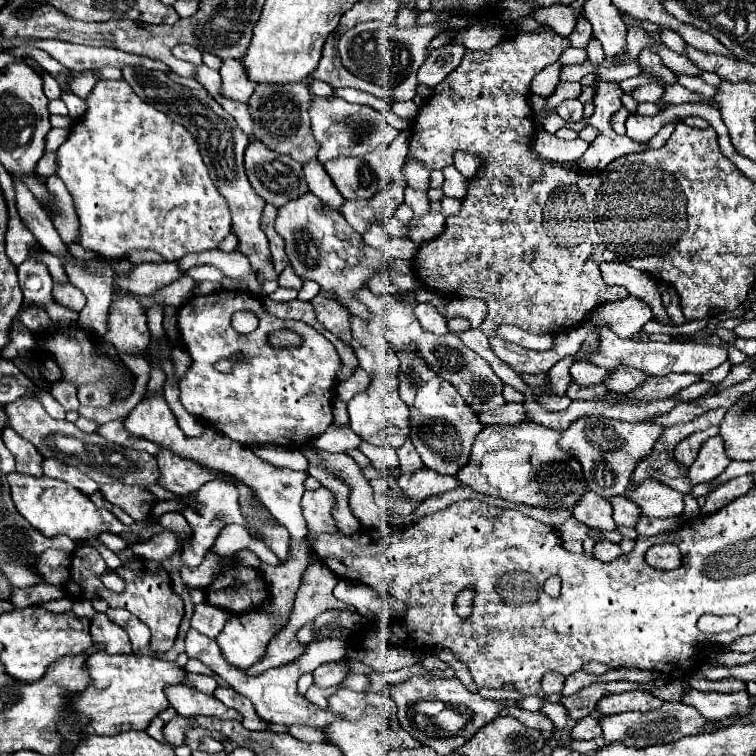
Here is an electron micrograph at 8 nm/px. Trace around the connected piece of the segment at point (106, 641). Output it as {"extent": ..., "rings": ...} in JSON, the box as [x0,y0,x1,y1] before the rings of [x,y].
{"extent":[91,612,131,654],"rings":[[[97,612],[95,618],[91,620],[91,638],[93,644],[103,644],[103,652],[107,654],[121,654],[121,652],[131,652],[131,644],[123,628],[117,628],[117,624],[111,624],[111,620]]]}

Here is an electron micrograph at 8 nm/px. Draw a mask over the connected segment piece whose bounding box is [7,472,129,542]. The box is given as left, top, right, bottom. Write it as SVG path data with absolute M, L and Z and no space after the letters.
M13 472L7 476L9 486L11 486L11 498L19 514L33 526L37 528L43 536L55 538L55 536L69 536L73 540L91 540L99 536L101 532L113 532L113 534L123 534L129 532L125 524L121 524L109 510L99 510L87 496L83 496L77 488L63 484L59 480L51 480L47 476L35 478L27 474Z

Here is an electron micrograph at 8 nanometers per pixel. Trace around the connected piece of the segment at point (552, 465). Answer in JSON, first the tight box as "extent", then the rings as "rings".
{"extent":[457,420,587,508],"rings":[[[523,420],[515,428],[511,428],[507,424],[497,424],[497,426],[493,426],[493,430],[499,430],[499,438],[491,440],[491,446],[489,446],[489,426],[483,426],[483,430],[477,434],[469,462],[457,472],[457,478],[461,484],[471,486],[477,492],[493,494],[493,496],[499,496],[499,498],[515,502],[515,504],[521,502],[521,504],[529,504],[529,506],[547,506],[547,508],[571,508],[571,504],[575,504],[575,500],[579,500],[579,496],[583,496],[583,492],[587,490],[583,472],[579,468],[579,462],[571,460],[557,446],[557,440],[561,436],[559,432],[543,428],[529,420]]]}

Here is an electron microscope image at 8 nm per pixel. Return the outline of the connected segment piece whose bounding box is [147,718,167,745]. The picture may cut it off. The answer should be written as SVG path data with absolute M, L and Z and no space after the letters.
M155 718L155 720L151 720L151 726L147 728L147 734L151 734L151 738L155 738L160 743L167 745L163 736L164 726L165 722L161 718Z

